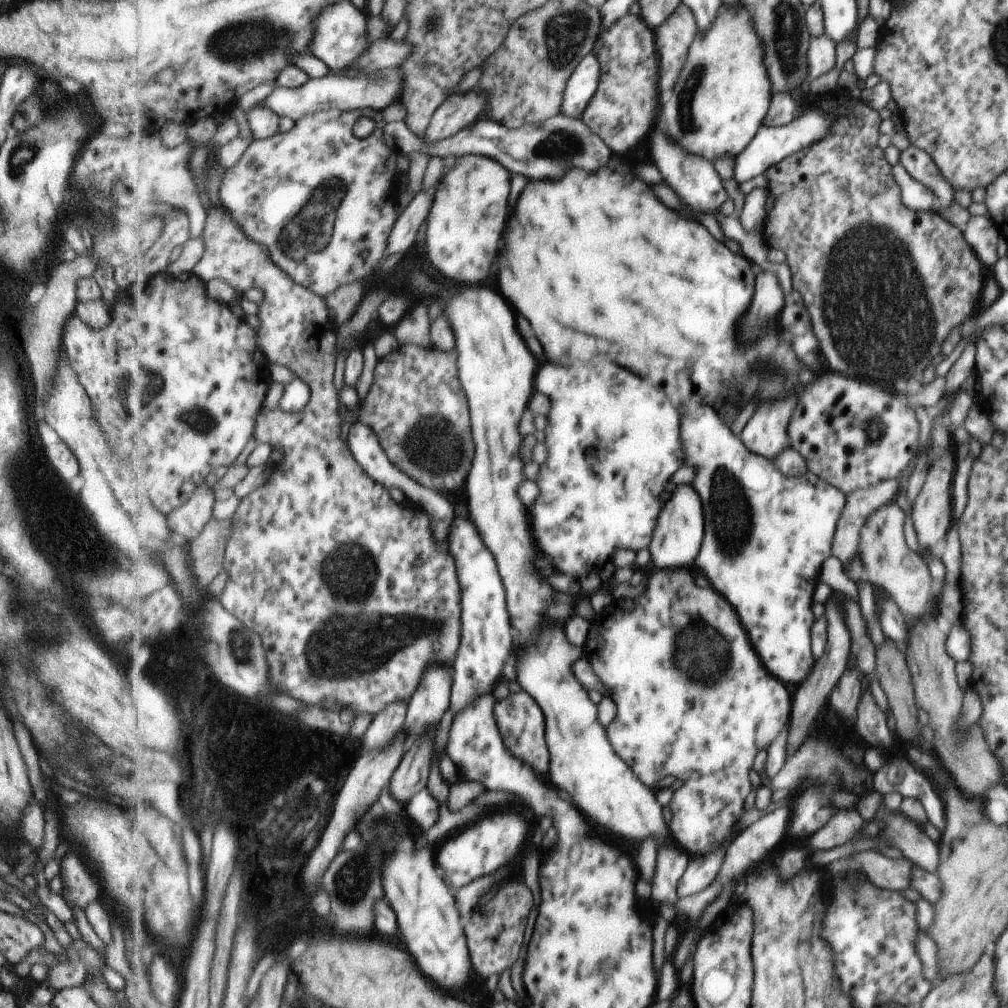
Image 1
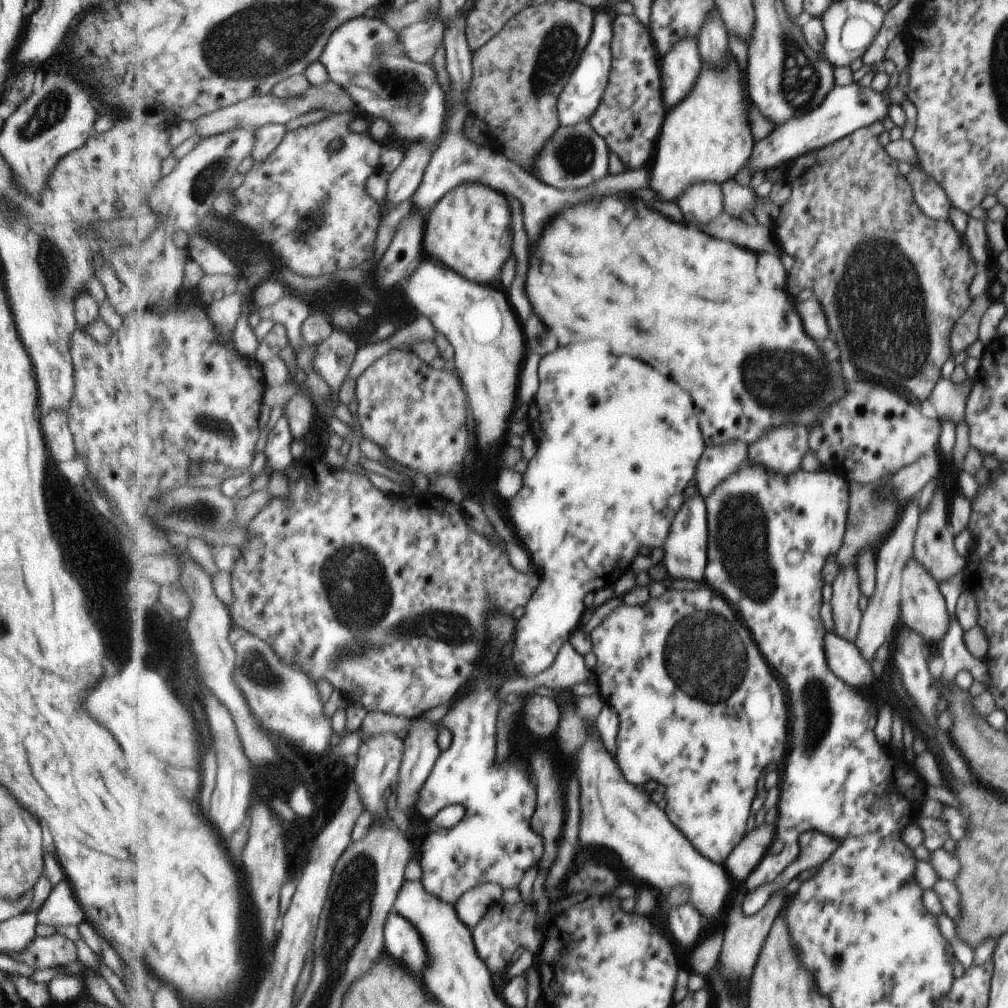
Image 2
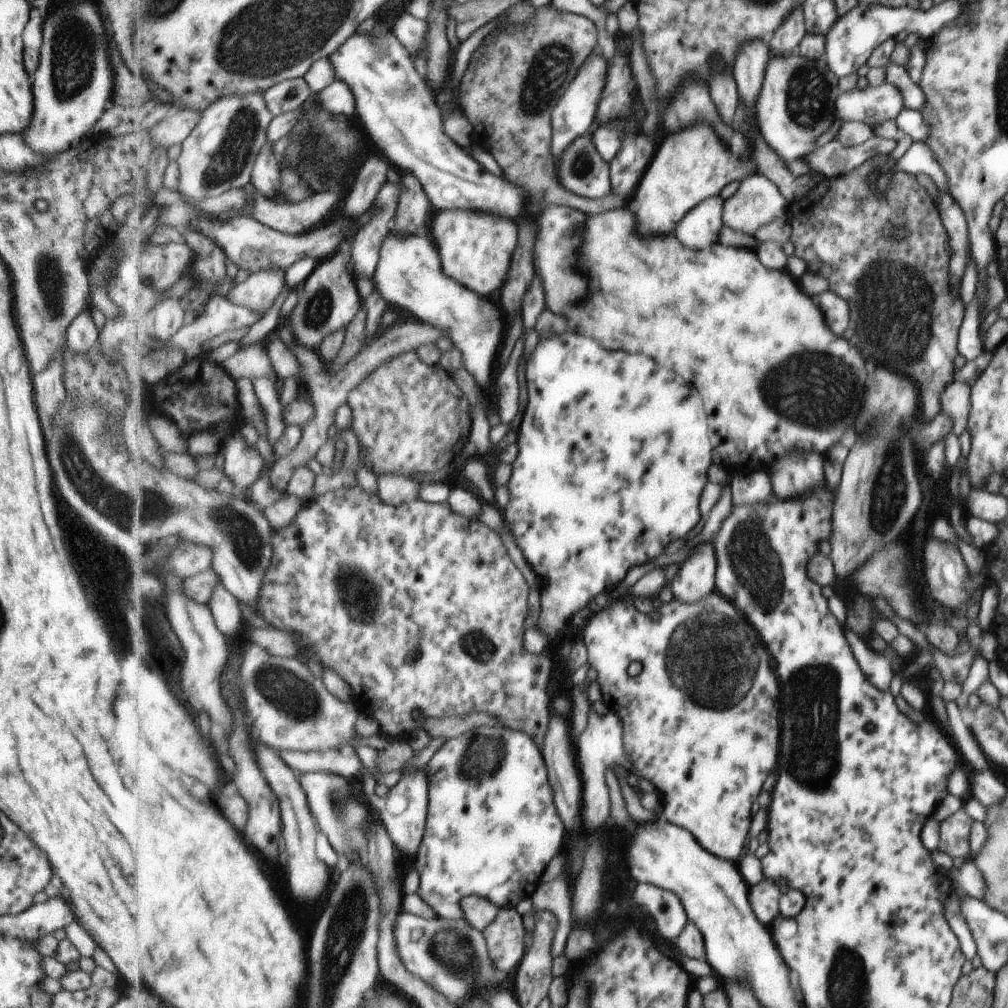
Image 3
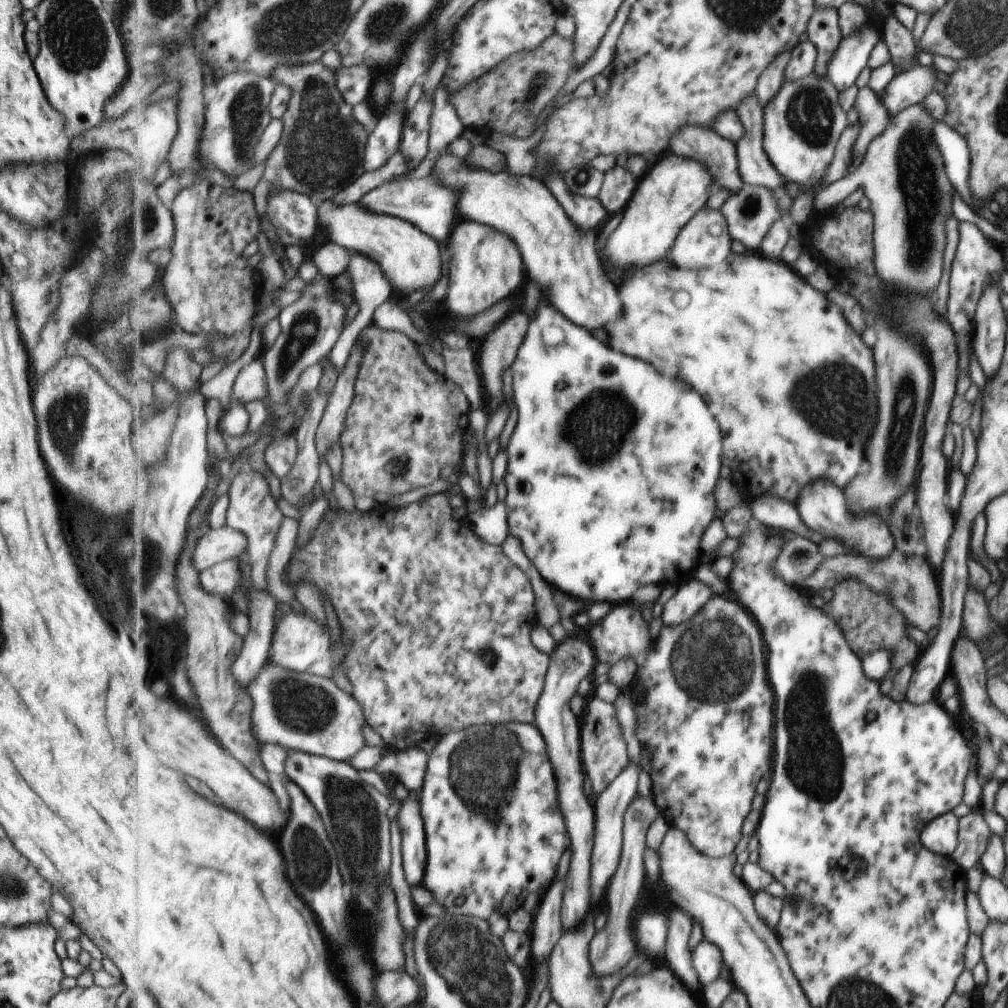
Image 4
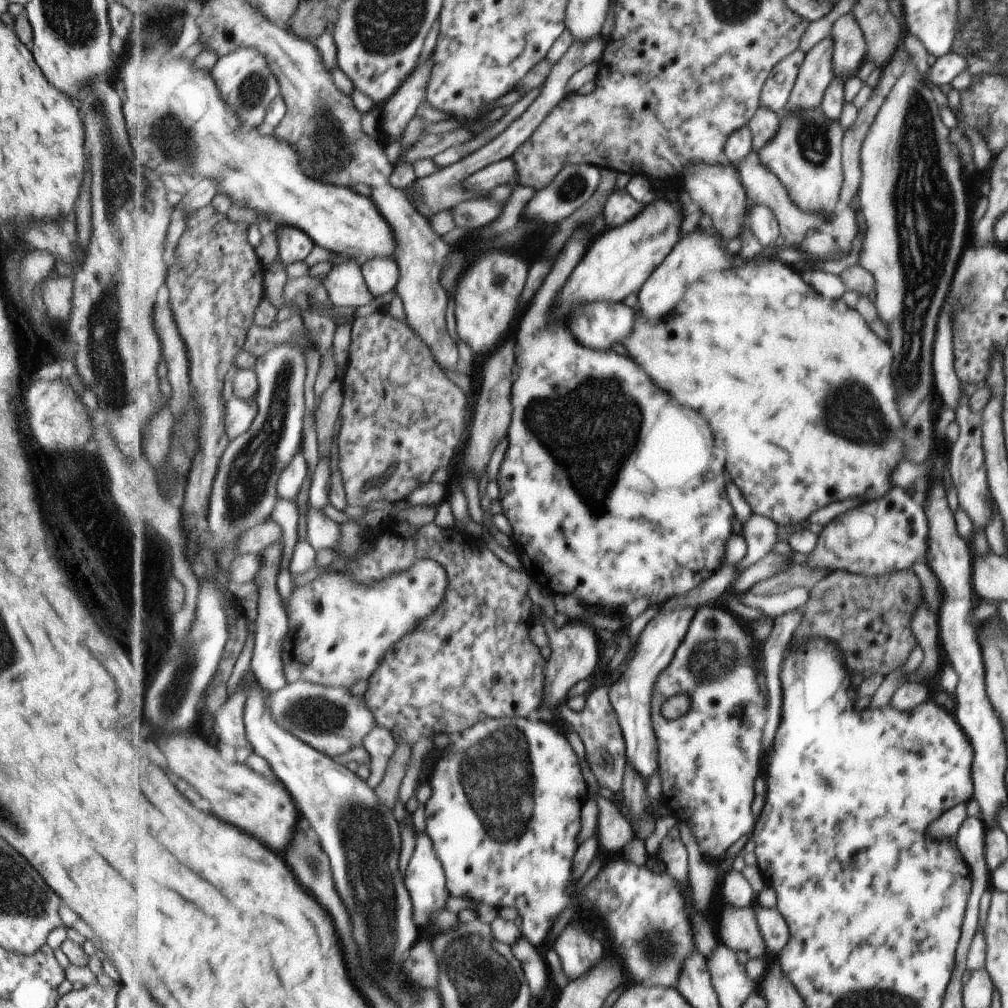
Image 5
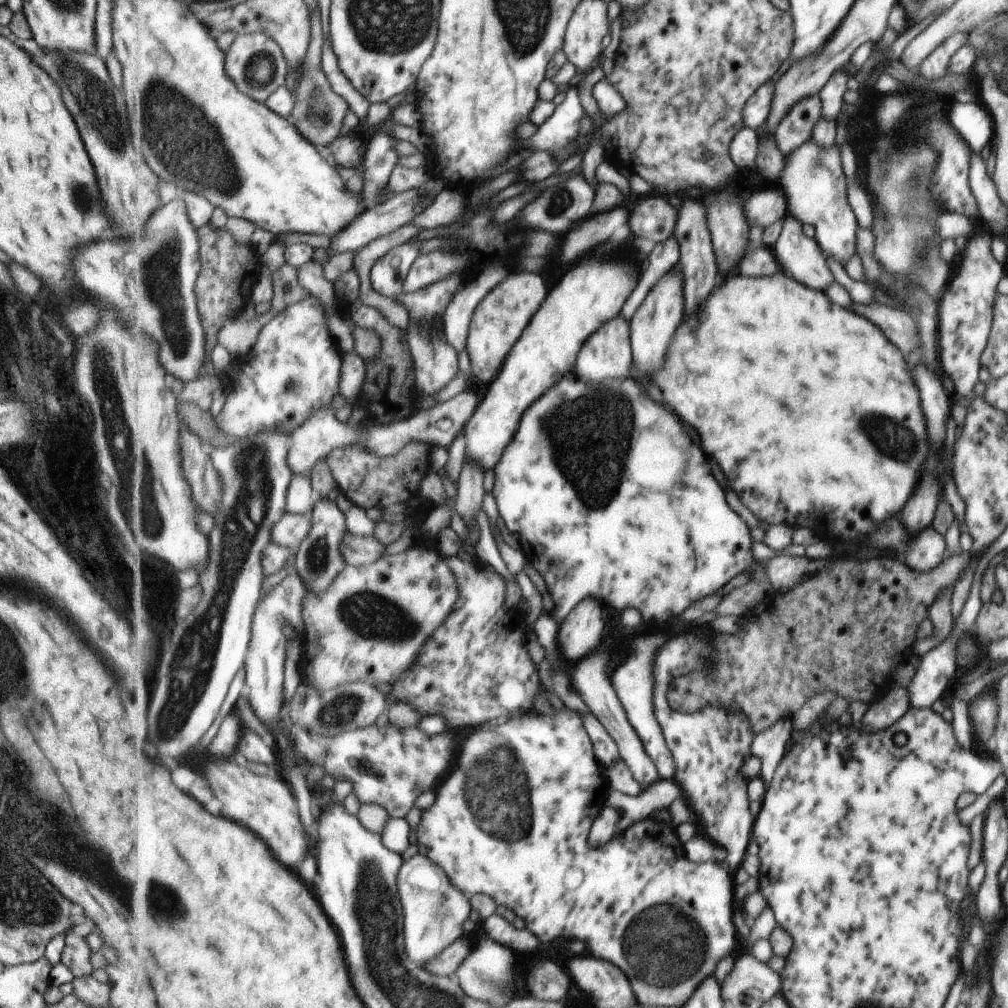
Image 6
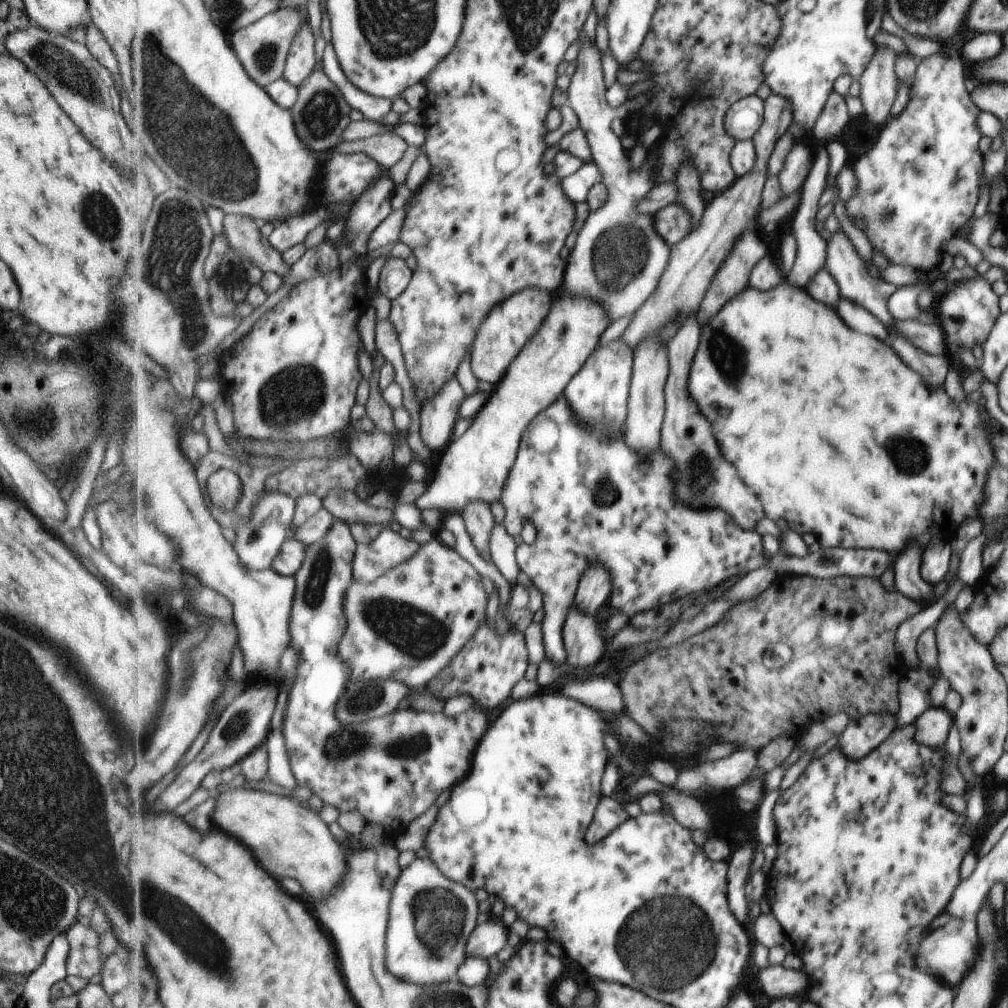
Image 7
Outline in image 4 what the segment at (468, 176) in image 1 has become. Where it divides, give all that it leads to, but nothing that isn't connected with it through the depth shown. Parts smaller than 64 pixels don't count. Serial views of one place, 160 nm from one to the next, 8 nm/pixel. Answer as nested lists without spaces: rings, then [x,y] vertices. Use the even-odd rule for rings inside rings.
[[[461,222],[455,226],[449,242],[451,282],[445,307],[457,318],[473,318],[489,306],[509,298],[523,282],[523,264],[517,244],[503,232],[477,222]]]

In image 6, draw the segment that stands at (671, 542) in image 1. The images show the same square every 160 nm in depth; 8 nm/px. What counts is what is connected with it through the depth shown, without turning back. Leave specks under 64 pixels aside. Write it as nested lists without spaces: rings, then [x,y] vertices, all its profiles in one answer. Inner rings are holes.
[[[645,634],[645,636],[639,636],[633,642],[633,650],[631,650],[629,660],[613,676],[613,688],[617,690],[617,696],[619,696],[621,704],[627,708],[629,722],[636,729],[635,732],[639,734],[639,738],[641,738],[647,754],[655,760],[657,774],[659,774],[659,779],[662,780],[675,780],[675,776],[673,776],[675,772],[675,766],[673,766],[675,760],[673,760],[671,750],[667,748],[663,730],[655,716],[655,706],[653,704],[655,678],[653,678],[653,672],[651,670],[653,670],[653,658],[655,658],[657,650],[665,642],[669,642],[671,638],[670,636],[665,636],[665,634]]]

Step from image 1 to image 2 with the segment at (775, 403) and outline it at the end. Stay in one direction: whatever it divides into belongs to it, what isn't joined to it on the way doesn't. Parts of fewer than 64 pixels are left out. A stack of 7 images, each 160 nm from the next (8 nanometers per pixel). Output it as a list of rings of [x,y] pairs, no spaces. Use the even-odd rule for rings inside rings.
[[[783,423],[769,430],[759,442],[749,446],[753,462],[763,464],[767,470],[788,475],[800,468],[808,450],[808,431],[799,423]]]

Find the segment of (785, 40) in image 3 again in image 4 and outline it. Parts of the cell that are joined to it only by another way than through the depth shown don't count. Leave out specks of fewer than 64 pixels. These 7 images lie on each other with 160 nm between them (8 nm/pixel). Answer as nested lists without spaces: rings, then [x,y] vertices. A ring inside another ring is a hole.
[[[785,49],[778,54],[768,69],[761,75],[758,82],[756,93],[764,104],[764,110],[770,105],[774,96],[781,90],[786,80],[786,68],[792,57],[792,50]]]

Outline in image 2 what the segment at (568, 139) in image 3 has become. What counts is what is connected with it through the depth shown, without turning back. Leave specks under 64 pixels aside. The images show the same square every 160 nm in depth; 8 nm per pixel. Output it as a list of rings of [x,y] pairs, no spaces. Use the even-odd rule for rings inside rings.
[[[611,9],[596,11],[592,40],[582,53],[581,60],[574,70],[564,92],[560,94],[559,114],[563,125],[576,125],[589,121],[603,100],[612,69],[612,40],[614,37],[614,20],[617,14]]]

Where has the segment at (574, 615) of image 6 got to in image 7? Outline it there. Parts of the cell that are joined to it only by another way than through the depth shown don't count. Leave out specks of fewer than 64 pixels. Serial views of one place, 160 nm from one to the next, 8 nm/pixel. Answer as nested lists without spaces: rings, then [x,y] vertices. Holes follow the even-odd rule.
[[[595,566],[581,578],[575,606],[583,614],[597,614],[611,596],[611,576],[603,566]]]

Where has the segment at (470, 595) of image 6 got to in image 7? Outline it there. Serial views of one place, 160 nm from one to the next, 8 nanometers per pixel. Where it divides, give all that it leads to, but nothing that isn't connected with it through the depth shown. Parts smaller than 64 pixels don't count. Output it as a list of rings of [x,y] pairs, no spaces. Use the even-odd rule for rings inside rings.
[[[483,621],[483,626],[471,638],[471,642],[461,650],[461,654],[445,668],[433,682],[429,682],[429,690],[437,699],[447,701],[455,696],[469,694],[476,706],[487,710],[495,710],[512,698],[515,684],[526,679],[527,666],[530,666],[530,655],[527,650],[527,638],[523,632],[508,632],[505,636],[497,634],[489,622]]]

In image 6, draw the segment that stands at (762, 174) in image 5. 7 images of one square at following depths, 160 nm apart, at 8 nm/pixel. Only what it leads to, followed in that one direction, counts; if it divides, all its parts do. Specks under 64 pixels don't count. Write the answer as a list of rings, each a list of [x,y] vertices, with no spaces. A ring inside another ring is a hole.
[[[794,216],[785,218],[775,254],[786,273],[804,286],[824,292],[834,282],[826,257],[814,238],[807,238],[801,232],[801,223]]]

